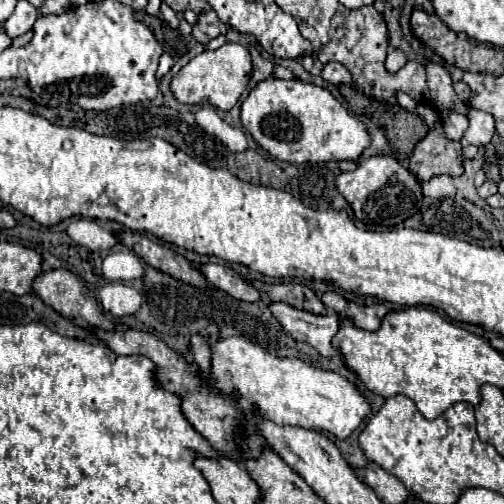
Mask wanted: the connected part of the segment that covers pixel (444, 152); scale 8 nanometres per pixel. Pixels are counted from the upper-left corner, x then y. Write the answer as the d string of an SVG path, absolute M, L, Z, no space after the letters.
M420 103L416 113L424 119L430 131L416 145L410 157L410 171L414 173L414 177L420 181L430 181L436 175L462 175L462 145L452 143L444 137L438 111L428 103Z

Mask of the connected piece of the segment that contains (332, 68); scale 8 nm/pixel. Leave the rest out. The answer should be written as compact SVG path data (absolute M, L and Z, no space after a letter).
M328 63L328 65L324 65L320 77L322 77L324 81L332 83L332 85L342 85L342 83L344 83L344 85L350 85L352 89L358 89L356 83L354 83L352 77L350 77L350 71L348 71L344 65L340 65L340 63Z

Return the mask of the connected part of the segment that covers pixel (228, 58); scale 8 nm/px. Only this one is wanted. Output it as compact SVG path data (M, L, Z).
M224 43L216 51L202 51L190 59L170 81L170 89L180 103L186 105L214 105L222 111L228 111L236 105L244 93L252 71L252 59L244 45Z

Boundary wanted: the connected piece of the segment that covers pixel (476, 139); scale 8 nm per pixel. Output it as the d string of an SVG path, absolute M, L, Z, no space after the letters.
M470 109L468 113L468 121L470 127L466 129L462 141L476 145L476 147L484 147L490 143L490 139L494 137L494 121L490 113L478 111L478 109Z

